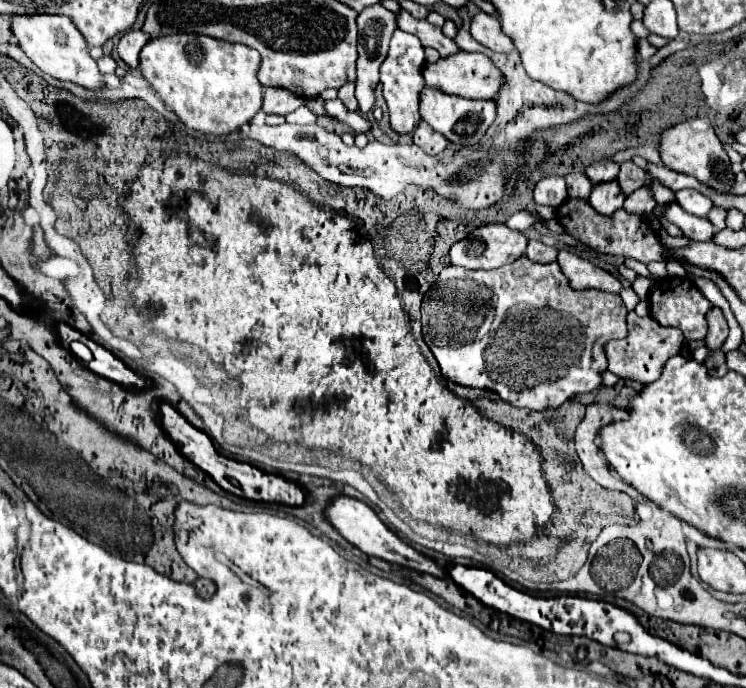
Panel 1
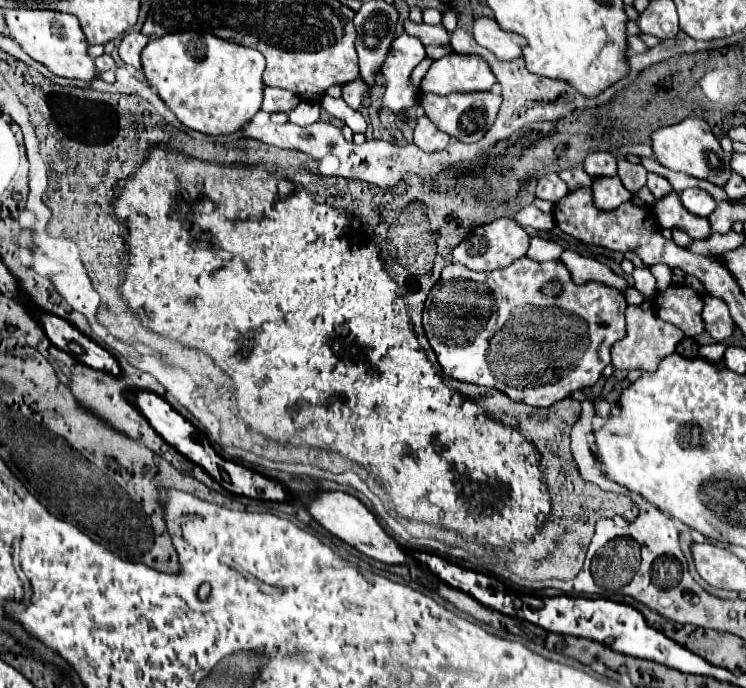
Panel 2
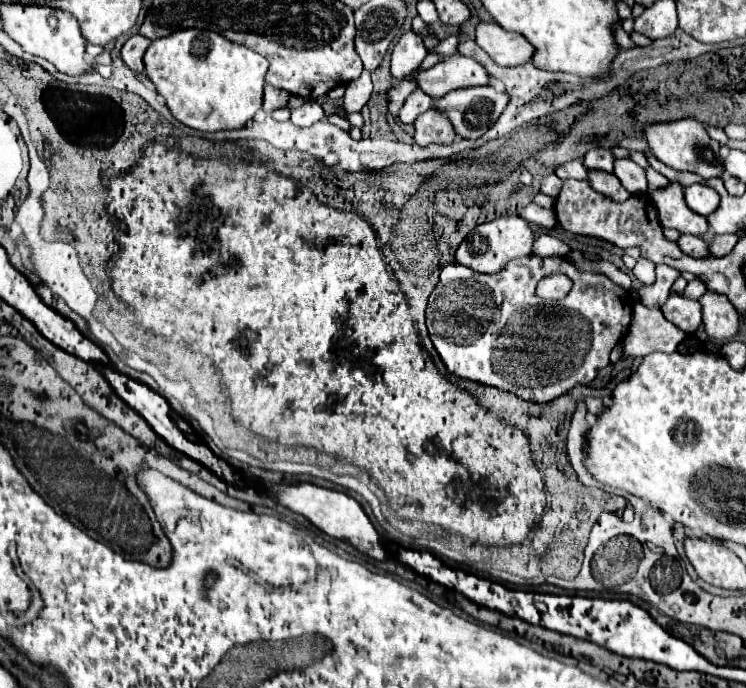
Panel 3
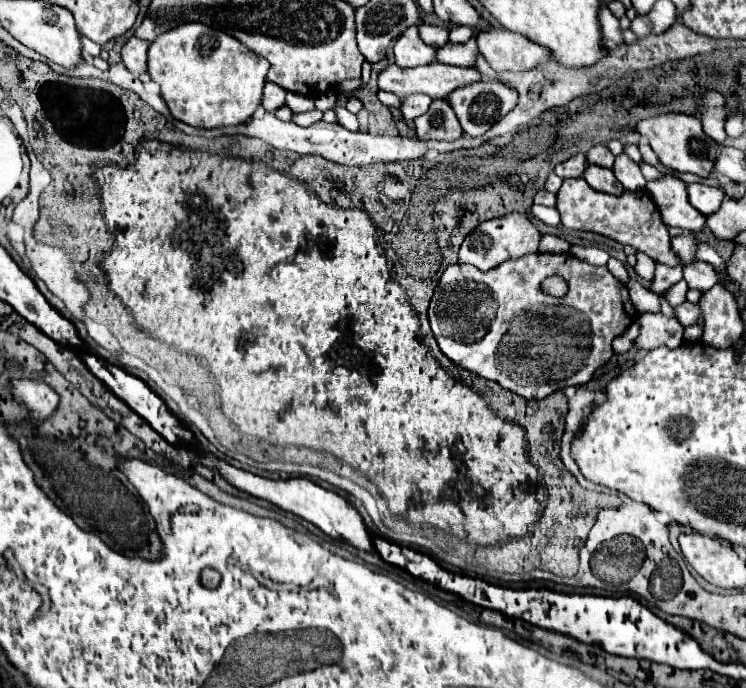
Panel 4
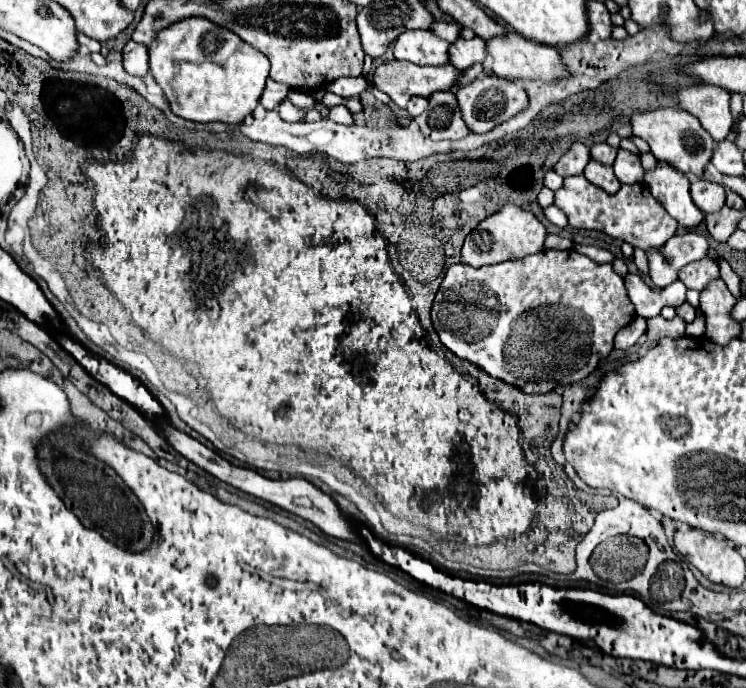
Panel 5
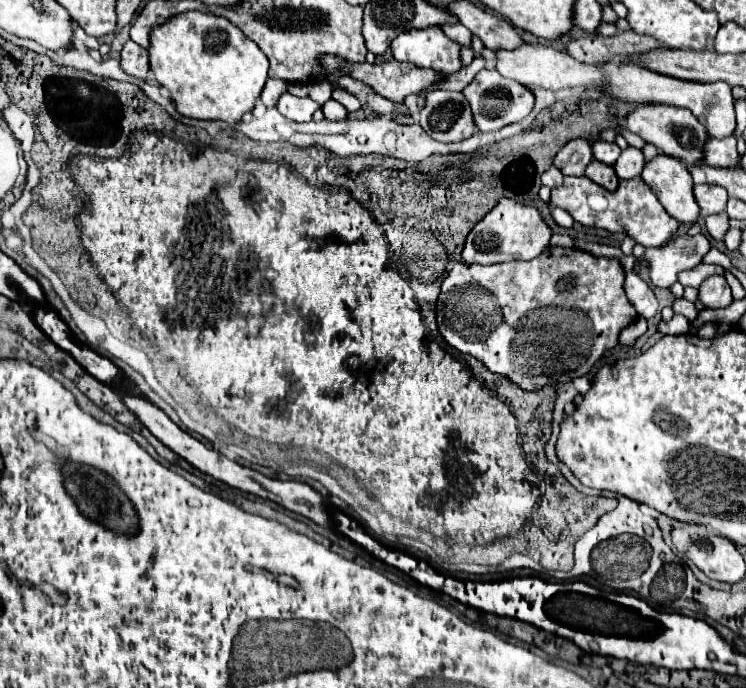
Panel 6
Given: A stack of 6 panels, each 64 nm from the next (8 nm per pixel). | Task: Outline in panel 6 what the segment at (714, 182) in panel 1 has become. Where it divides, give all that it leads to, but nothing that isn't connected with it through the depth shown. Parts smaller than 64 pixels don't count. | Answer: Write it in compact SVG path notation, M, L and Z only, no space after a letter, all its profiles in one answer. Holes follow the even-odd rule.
M640 104L636 110L632 110L626 116L626 128L638 134L642 140L654 144L658 152L676 156L686 164L694 164L696 160L702 158L704 140L708 138L706 128L692 116L692 112L688 112L686 108L668 106L668 104Z

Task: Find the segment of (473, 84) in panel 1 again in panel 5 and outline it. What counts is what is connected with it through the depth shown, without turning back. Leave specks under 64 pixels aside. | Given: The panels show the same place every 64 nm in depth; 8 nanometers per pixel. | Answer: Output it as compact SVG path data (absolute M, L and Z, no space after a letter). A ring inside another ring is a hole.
M392 60L380 64L372 76L374 86L388 94L398 108L406 108L410 96L430 96L432 92L456 90L454 66L418 66L412 62Z

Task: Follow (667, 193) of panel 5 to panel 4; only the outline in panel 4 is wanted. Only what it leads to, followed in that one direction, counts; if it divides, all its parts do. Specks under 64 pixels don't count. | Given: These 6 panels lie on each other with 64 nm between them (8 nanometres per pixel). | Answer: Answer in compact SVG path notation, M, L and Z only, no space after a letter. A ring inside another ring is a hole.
M662 174L646 184L646 192L652 196L656 206L660 206L662 218L668 226L698 232L706 224L706 216L690 204L686 188L688 184L674 174Z

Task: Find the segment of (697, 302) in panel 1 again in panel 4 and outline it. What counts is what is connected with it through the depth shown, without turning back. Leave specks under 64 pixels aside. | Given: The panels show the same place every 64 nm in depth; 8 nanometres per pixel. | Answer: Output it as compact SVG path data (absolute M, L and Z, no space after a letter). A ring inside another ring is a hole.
M684 302L682 306L674 308L674 314L676 318L680 320L682 326L690 326L690 324L696 324L698 318L700 318L700 308L696 304L690 304L690 302Z

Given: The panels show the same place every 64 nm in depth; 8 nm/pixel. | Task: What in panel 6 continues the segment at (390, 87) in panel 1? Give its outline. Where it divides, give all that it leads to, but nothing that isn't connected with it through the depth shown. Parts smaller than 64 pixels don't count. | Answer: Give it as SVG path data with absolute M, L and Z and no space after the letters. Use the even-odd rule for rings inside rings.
M440 26L400 32L392 40L390 50L398 62L412 62L418 68L432 68L440 74L454 74L462 68L460 44L450 40Z

